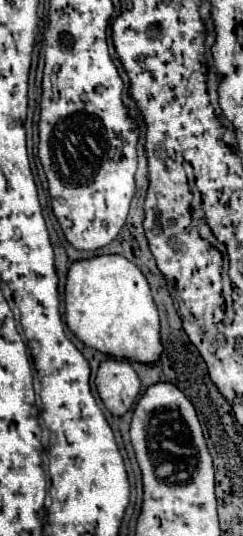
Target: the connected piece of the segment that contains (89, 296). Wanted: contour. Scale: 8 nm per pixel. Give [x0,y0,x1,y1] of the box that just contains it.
[65,254,163,364]

